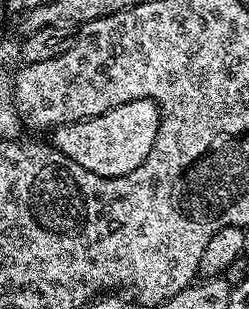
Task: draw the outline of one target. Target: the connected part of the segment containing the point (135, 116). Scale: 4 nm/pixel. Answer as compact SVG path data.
M134 100L88 120L58 125L54 129L53 146L75 168L84 168L98 176L124 176L149 158L149 150L157 142L158 129L158 104L153 100Z

